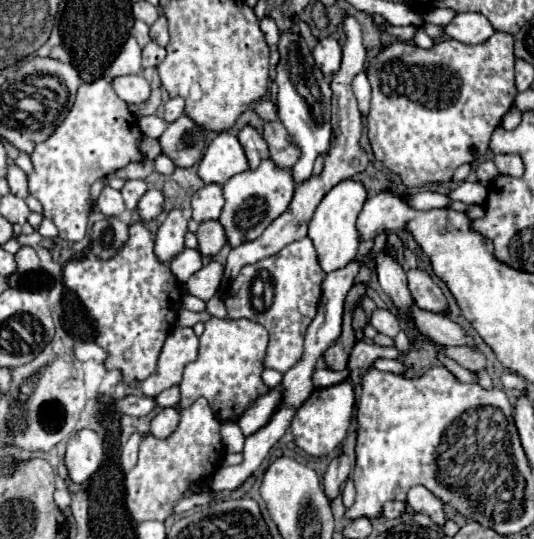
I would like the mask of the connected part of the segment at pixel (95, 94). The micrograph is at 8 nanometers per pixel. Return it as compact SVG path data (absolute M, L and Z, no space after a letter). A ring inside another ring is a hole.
M104 78L92 84L80 84L76 102L66 120L30 154L34 164L34 172L28 176L30 194L38 198L44 208L44 218L56 224L62 240L78 242L86 236L86 224L92 210L90 186L98 178L104 178L130 162L140 162L140 136L142 132L134 114L128 110L128 104L116 96L114 88Z

